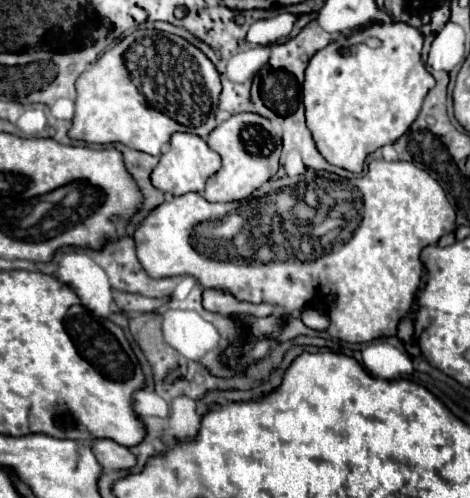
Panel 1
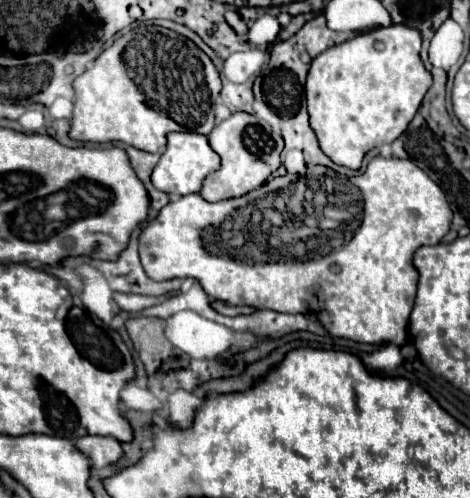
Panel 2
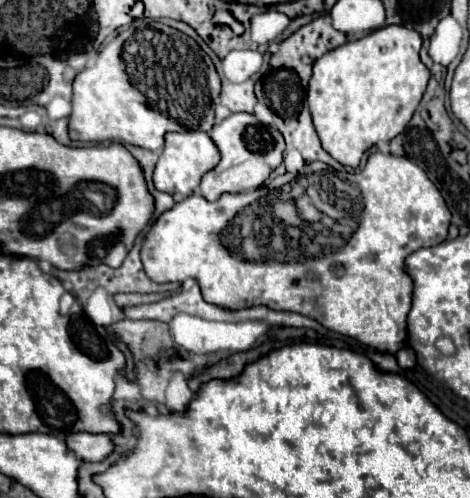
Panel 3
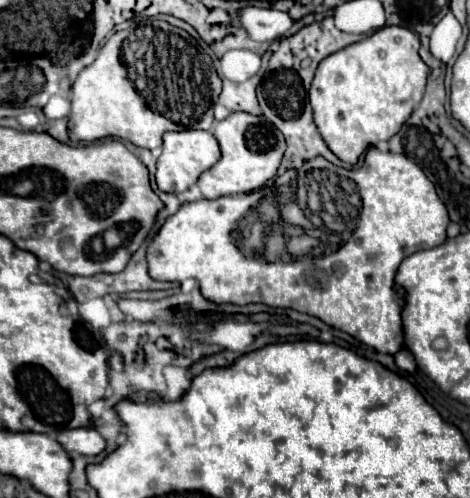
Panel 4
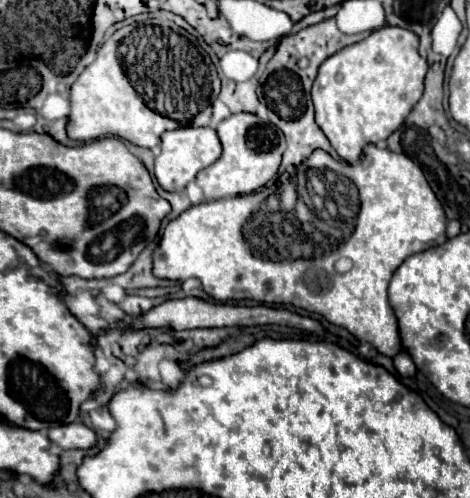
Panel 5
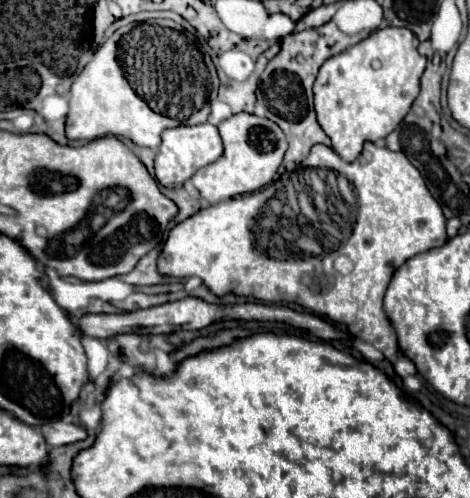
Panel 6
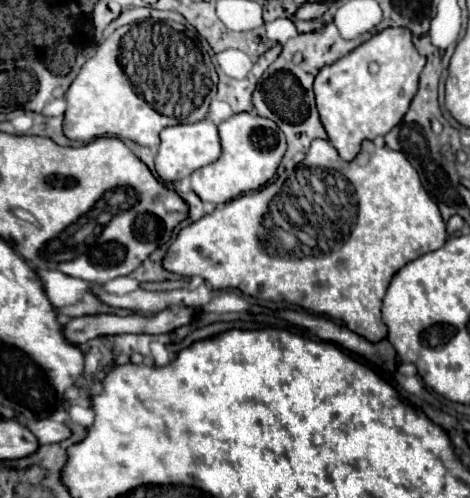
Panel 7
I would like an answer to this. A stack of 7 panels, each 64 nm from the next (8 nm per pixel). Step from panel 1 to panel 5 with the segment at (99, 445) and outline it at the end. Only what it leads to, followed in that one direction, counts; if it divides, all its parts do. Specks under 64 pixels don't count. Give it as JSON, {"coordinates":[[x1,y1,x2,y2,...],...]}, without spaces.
{"coordinates":[[82,422,60,426,60,428,50,428,50,440,62,450,76,450,76,448,90,450,98,442,96,432]]}

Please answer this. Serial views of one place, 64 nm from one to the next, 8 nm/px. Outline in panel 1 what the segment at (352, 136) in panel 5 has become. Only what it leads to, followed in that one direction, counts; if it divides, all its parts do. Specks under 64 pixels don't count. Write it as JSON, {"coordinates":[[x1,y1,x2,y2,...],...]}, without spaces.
{"coordinates":[[390,22,390,24,370,24,370,26,364,26,360,28,358,32,352,32,348,38,338,38,334,40,332,44,328,44,326,48,322,48,320,52,316,52,312,56,312,60,308,62,308,68,306,68,306,80,304,80,304,86,302,86,302,94,304,94,304,106,306,106,306,126,316,142,316,148,318,152,334,166,338,168,344,168,348,172,354,172,354,174,360,174,364,170,364,162,368,158,368,154,372,154,374,150,382,148,384,144,394,144,408,128,410,124,416,120,420,108,422,108,422,102,426,98,426,94,430,92,430,88,434,88,436,80,432,78,432,74,426,70,422,58,420,58,420,52,422,52,422,34,410,26,410,24,404,24,404,22]]}

